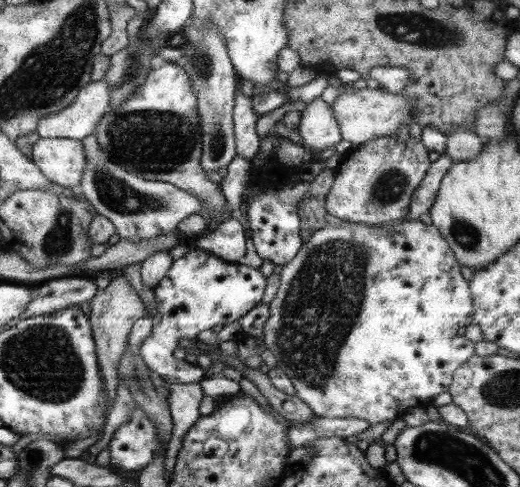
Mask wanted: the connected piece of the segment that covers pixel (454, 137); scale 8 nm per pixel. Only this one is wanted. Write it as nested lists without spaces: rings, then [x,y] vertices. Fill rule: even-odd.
[[[455,126],[447,136],[445,152],[451,160],[456,162],[470,162],[483,151],[483,144],[475,131],[469,128]]]

